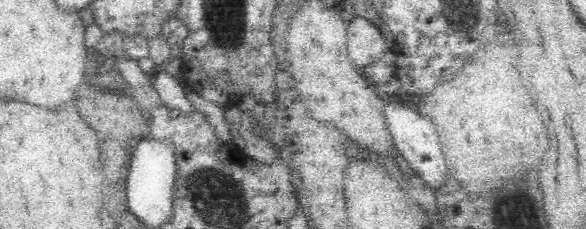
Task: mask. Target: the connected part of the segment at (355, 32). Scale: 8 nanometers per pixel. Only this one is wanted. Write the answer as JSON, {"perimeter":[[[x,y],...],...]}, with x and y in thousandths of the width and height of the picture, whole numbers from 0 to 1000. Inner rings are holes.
{"perimeter":[[[611,70],[594,83],[592,205],[597,262],[614,306],[648,258],[662,214],[652,135],[626,79]]]}

